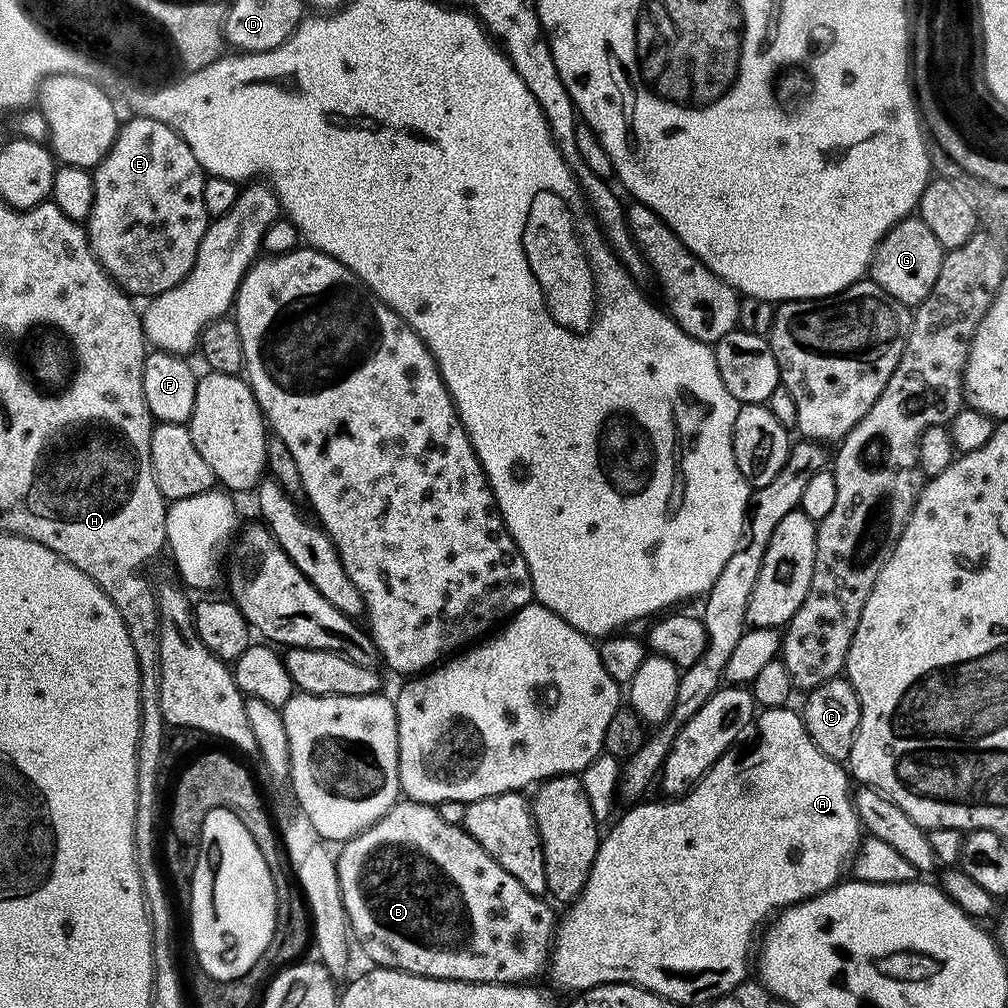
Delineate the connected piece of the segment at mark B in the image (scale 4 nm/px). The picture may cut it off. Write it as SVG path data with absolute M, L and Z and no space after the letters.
M407 798L401 799L381 820L374 822L366 830L362 830L358 833L357 836L351 836L348 840L343 841L341 848L344 849L341 850L340 854L338 852L338 855L335 857L337 878L340 883L341 900L344 903L345 912L348 915L351 935L355 937L355 939L357 936L357 938L364 943L364 952L370 959L372 959L371 963L373 965L382 968L396 968L400 972L412 972L416 976L429 976L435 980L465 980L471 984L510 984L513 982L528 982L533 978L536 978L532 976L538 975L539 972L543 970L544 963L548 960L548 947L551 946L552 936L554 940L554 933L558 928L558 916L555 916L555 914L552 913L551 906L553 907L553 905L549 903L547 899L541 898L537 893L526 890L526 886L522 886L522 882L518 882L518 878L514 878L514 874L502 870L500 863L498 863L489 852L482 850L482 846L478 841L476 841L469 832L465 832L461 825L446 822L445 819L442 818L442 815L439 814L439 810L436 806L431 804L420 804L417 800L410 800Z

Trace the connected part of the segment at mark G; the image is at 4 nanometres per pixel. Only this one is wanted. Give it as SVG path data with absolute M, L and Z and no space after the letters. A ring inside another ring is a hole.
M910 215L905 220L899 220L880 240L870 265L871 279L882 286L890 298L915 306L934 290L934 278L938 278L938 270L942 270L945 251L938 238L934 238L930 226L926 226L919 215Z

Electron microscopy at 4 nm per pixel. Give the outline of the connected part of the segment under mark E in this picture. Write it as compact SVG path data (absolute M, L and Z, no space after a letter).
M138 115L131 119L119 125L110 150L92 172L96 193L86 221L86 231L92 253L116 287L132 298L151 298L178 286L194 266L198 246L210 223L202 202L206 173L198 158L194 158L194 150L190 150L190 146L186 146L184 139L166 126L166 122Z

